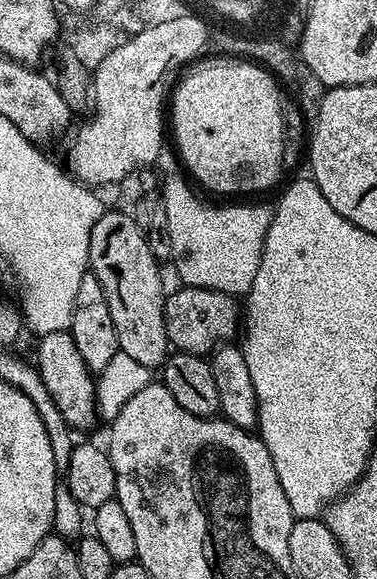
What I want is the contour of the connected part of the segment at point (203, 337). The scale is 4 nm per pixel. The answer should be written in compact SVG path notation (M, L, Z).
M182 285L180 289L174 294L172 291L165 299L167 336L174 351L209 356L219 344L228 343L233 337L238 337L243 314L239 306L237 310L238 299L234 295L186 285Z

